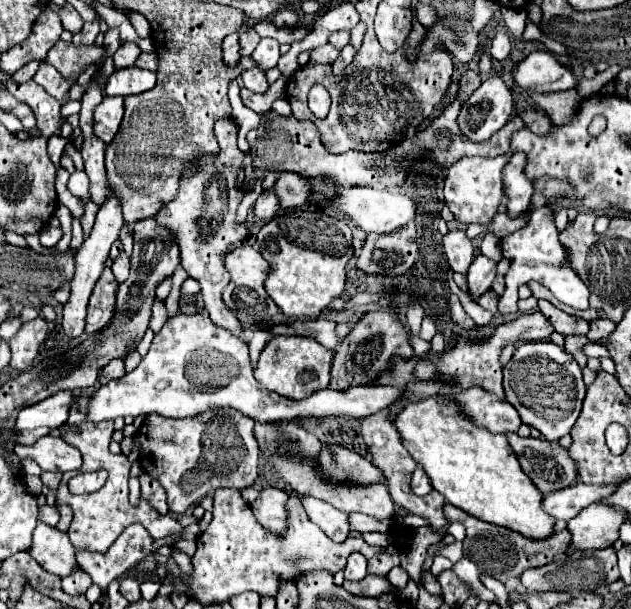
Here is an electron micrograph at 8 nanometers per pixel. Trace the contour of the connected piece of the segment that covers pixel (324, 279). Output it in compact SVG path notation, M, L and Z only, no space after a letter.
M313 210L283 212L257 232L257 244L269 262L265 290L289 320L317 318L345 290L345 266L353 248L351 228L343 220Z

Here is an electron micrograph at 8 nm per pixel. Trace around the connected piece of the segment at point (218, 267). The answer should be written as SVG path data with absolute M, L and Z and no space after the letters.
M231 118L219 120L215 124L215 134L221 146L221 152L217 158L201 158L197 168L191 168L191 172L185 172L185 178L181 180L181 190L173 202L161 208L161 212L155 216L159 226L167 226L173 230L179 248L181 248L181 266L189 272L191 278L195 278L201 284L201 298L205 302L205 310L215 326L229 330L237 338L245 340L243 328L235 314L223 304L221 292L229 282L229 274L223 268L223 256L227 252L229 244L235 244L247 236L245 224L235 224L235 212L241 202L241 198L247 194L247 188L237 188L237 172L243 166L245 168L245 186L249 184L253 176L251 166L251 154L243 154L237 148L237 128Z

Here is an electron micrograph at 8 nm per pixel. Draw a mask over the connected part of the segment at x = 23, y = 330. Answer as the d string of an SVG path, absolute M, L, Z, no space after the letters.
M35 318L31 322L21 324L19 332L9 340L11 346L9 366L19 372L27 370L33 364L45 340L47 340L47 322L43 318Z

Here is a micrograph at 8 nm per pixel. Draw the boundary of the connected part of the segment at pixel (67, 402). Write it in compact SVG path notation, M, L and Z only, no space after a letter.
M59 390L57 394L37 402L35 406L27 406L17 416L17 428L19 430L33 430L39 426L45 428L59 428L67 422L69 408L75 400L73 390Z

